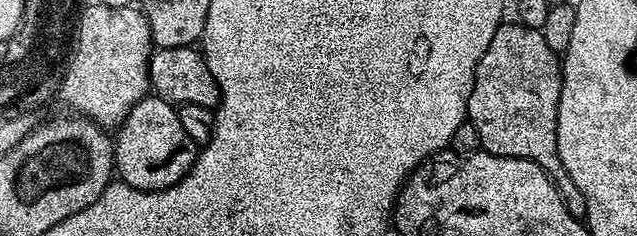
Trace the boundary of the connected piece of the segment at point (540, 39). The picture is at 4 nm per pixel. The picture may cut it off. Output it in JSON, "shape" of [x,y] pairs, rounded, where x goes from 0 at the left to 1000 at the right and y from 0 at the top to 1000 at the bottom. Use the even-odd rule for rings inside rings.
{"shape":[[[815,93],[786,97],[769,161],[763,229],[747,284],[744,364],[735,419],[733,521],[750,551],[755,631],[777,661],[826,669],[851,720],[882,822],[895,907],[917,915],[920,856],[901,788],[882,669],[876,669],[876,432],[882,398],[882,254],[863,195],[846,119],[827,119]]]}

